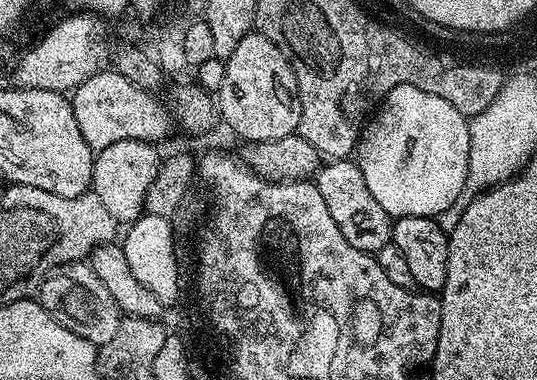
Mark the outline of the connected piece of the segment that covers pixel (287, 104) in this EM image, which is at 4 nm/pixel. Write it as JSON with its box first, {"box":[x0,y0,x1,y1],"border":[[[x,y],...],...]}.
{"box":[215,31,301,143],"border":[[[254,31],[239,39],[235,51],[231,51],[231,55],[224,58],[224,63],[223,87],[220,93],[216,94],[215,105],[219,110],[220,120],[221,117],[225,120],[226,127],[231,132],[238,133],[245,143],[294,136],[299,127],[301,100],[297,94],[295,71],[291,71],[291,63],[285,58],[283,51],[279,51],[279,47],[275,47],[275,43],[267,39],[267,35]]]}

